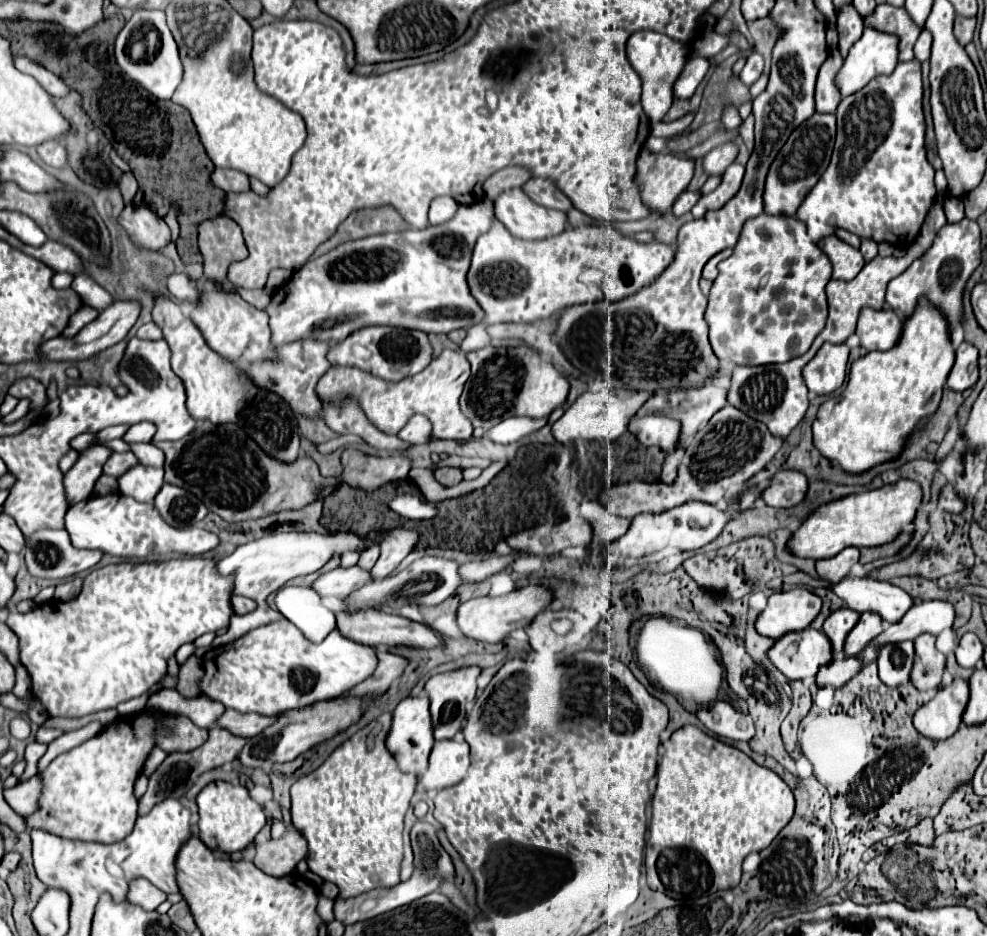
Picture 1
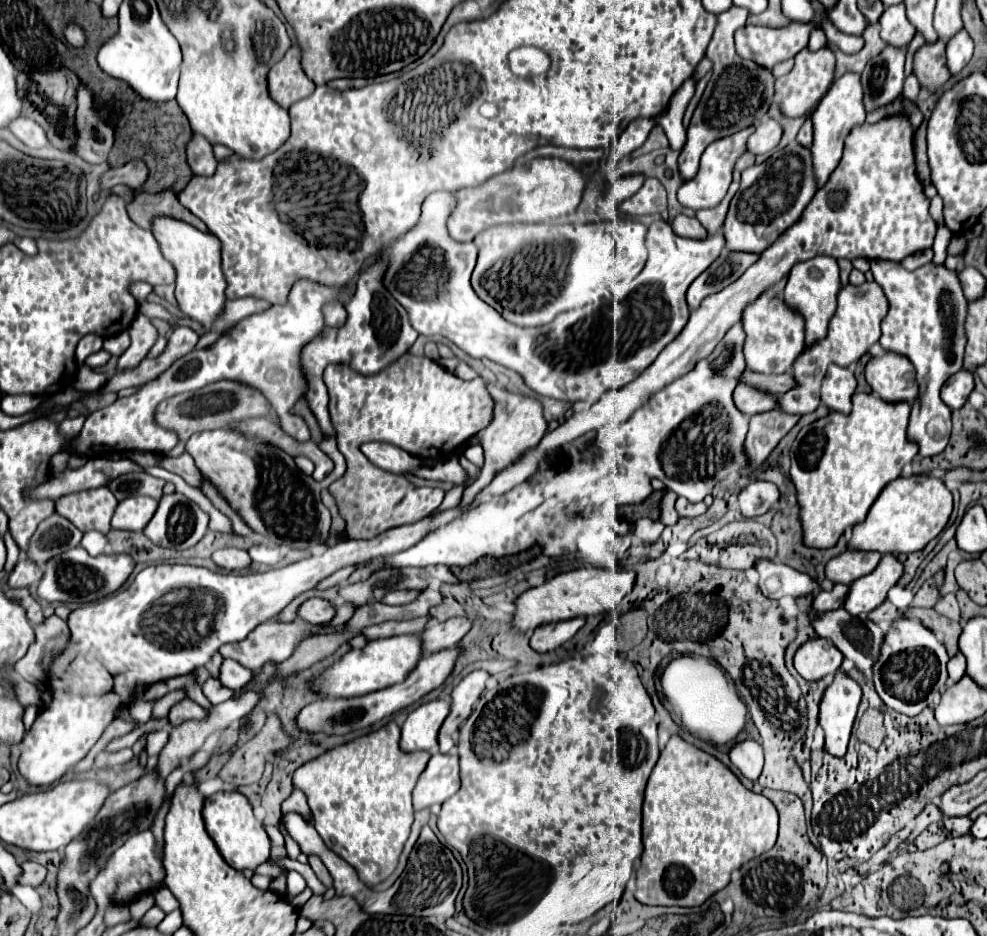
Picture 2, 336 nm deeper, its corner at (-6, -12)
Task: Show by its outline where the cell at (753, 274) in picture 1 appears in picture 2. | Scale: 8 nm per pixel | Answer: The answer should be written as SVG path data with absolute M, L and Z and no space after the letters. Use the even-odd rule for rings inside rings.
M760 297L752 301L742 315L742 323L746 331L746 365L756 373L788 373L796 357L804 351L804 319L792 311L782 297Z

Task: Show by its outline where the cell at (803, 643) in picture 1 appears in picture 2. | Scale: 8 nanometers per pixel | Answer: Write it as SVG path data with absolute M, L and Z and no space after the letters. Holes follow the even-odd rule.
M814 637L806 641L794 655L794 667L806 681L818 681L826 675L834 675L844 655L830 639Z

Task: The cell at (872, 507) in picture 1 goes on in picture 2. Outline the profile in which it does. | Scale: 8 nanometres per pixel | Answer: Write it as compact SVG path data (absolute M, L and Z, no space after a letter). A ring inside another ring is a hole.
M928 475L898 477L878 495L866 519L854 525L850 547L878 553L912 553L924 549L948 523L952 513L952 493L942 479Z

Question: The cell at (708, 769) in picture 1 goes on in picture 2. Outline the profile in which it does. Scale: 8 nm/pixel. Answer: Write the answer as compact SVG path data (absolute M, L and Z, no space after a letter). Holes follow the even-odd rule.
M672 735L660 751L660 759L652 769L642 805L642 843L644 853L636 869L634 897L644 905L680 905L698 907L710 895L730 883L730 873L742 863L766 853L778 835L776 807L758 793L748 791L738 777L716 757Z

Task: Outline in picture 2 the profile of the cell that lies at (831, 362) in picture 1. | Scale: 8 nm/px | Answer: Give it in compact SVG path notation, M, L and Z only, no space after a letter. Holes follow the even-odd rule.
M830 365L826 377L822 381L822 401L828 405L830 411L840 411L844 415L850 413L850 397L856 389L854 373L846 367Z

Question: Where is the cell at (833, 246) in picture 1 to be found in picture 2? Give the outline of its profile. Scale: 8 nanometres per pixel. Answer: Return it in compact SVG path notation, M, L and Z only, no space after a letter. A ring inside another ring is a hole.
M816 255L816 259L808 259L804 263L796 263L790 271L790 281L784 287L784 303L798 311L804 317L804 335L806 335L806 347L812 347L812 343L824 339L828 331L828 321L832 319L836 311L836 293L840 291L840 269L836 259L828 255Z

